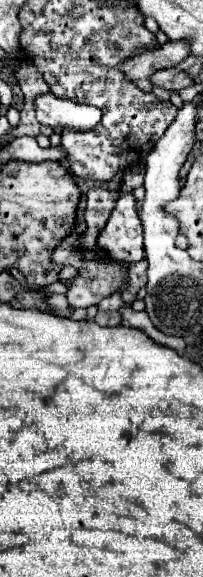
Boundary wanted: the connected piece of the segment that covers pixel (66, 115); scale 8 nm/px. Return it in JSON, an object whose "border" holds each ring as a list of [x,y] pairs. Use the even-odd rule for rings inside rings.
{"border":[[[44,94],[36,100],[36,116],[40,124],[52,128],[62,126],[76,132],[88,132],[102,118],[102,110],[88,104],[76,104],[72,100],[62,100],[54,94]]]}

